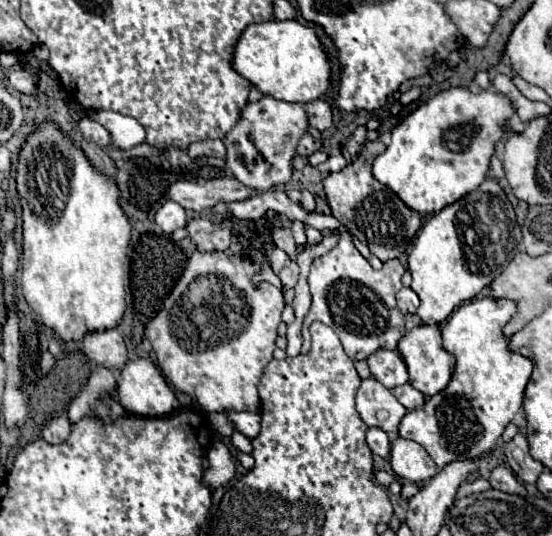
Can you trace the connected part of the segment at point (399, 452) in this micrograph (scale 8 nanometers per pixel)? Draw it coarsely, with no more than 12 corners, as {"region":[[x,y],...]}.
{"region":[[412,439],[390,441],[398,477],[424,483],[438,473],[426,449]]}

